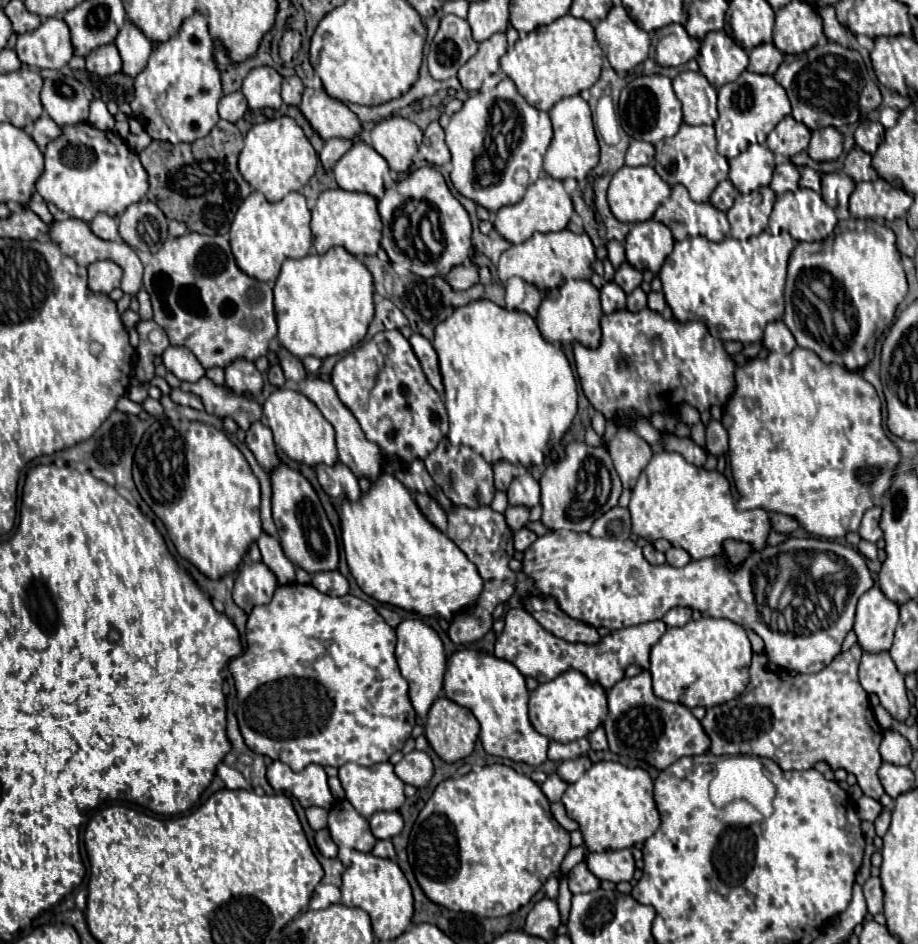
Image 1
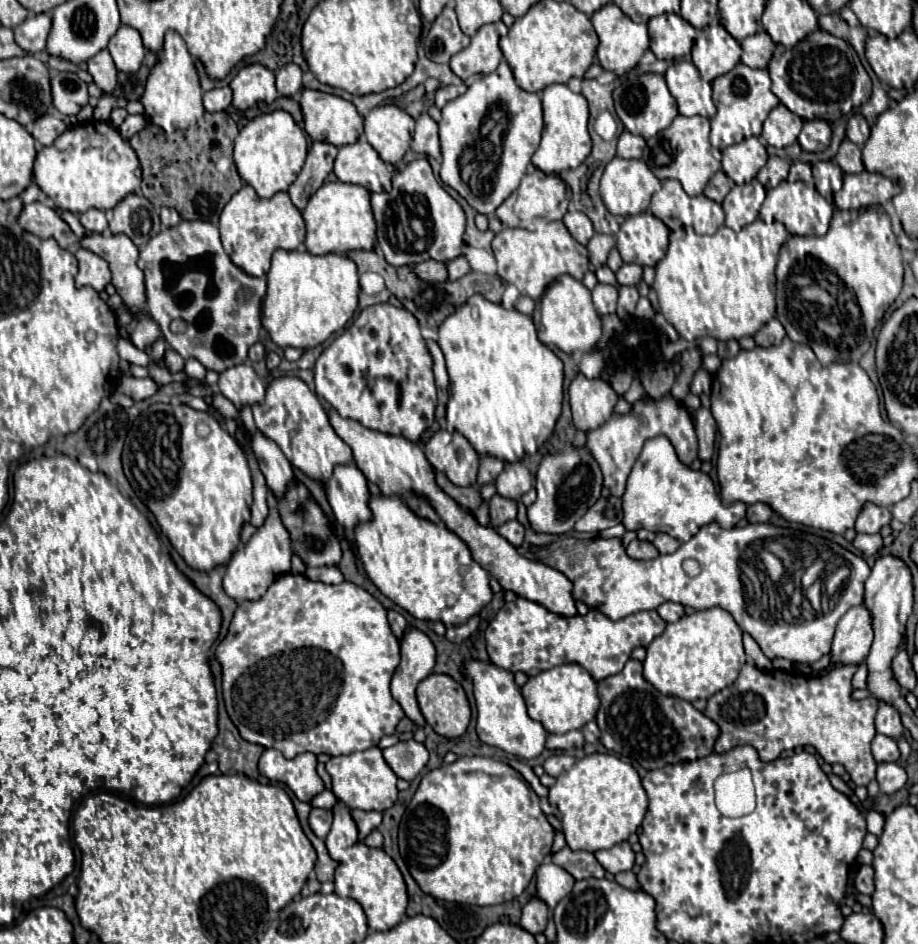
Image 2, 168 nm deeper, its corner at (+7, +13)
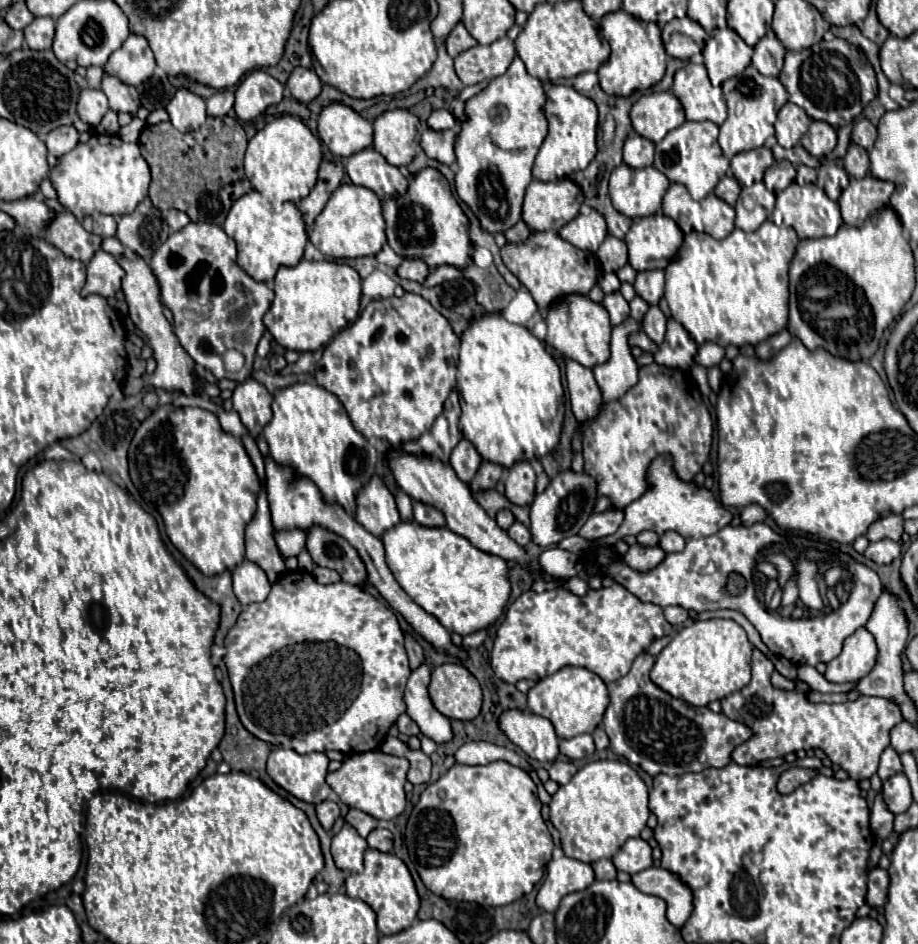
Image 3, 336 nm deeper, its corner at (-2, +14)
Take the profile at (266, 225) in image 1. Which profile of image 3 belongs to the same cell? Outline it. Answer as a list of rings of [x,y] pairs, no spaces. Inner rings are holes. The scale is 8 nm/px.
[[[251,190],[241,196],[229,210],[223,230],[237,244],[237,264],[257,282],[273,282],[281,266],[295,266],[303,258],[307,244],[307,230],[301,212],[293,202],[273,206],[259,192]]]

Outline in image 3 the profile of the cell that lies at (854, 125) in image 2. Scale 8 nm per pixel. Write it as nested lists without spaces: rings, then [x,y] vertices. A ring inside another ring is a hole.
[[[861,118],[853,124],[853,132],[851,132],[851,140],[855,144],[859,144],[861,148],[865,150],[871,150],[873,144],[875,144],[875,138],[877,138],[877,128],[867,120],[867,118]]]

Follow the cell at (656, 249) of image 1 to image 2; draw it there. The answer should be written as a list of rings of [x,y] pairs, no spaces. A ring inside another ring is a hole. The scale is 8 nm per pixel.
[[[650,211],[626,217],[616,235],[616,249],[624,263],[656,265],[668,247],[668,227]]]

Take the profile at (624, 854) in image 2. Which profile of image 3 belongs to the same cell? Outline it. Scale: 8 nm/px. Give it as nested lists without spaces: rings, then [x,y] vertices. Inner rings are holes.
[[[631,838],[619,848],[619,852],[611,860],[617,870],[623,870],[627,874],[637,874],[653,866],[653,850],[643,838]]]

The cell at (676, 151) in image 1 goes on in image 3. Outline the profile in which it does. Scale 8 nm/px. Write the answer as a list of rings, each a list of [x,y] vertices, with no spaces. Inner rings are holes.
[[[685,122],[671,130],[659,144],[655,144],[653,166],[671,182],[687,186],[695,200],[701,200],[713,192],[719,178],[726,175],[730,168],[730,159],[723,154],[717,142],[718,135],[719,126],[713,122]]]

